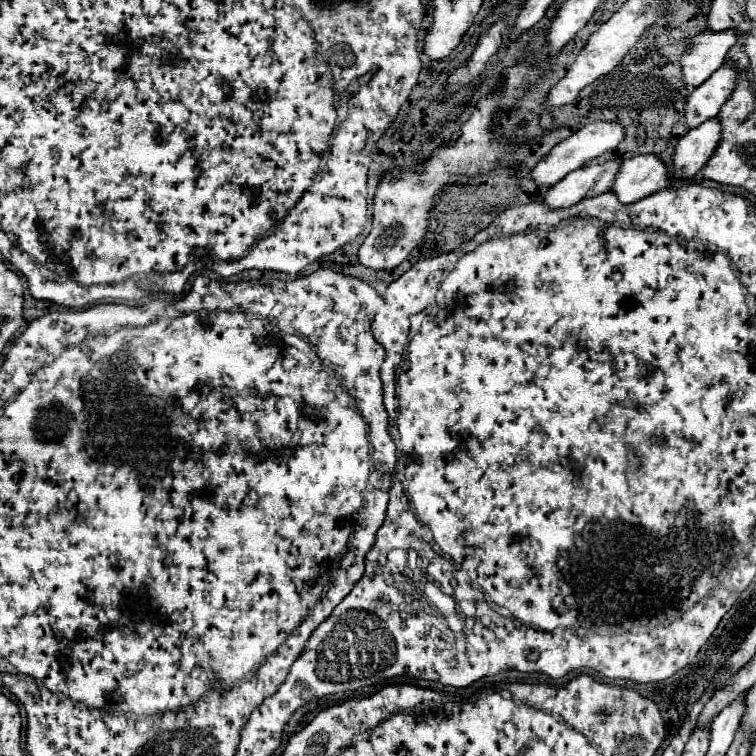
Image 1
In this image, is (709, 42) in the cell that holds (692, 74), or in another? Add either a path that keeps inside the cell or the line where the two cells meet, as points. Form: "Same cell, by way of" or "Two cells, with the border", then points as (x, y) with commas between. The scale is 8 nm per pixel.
Same cell, by way of (710, 60)

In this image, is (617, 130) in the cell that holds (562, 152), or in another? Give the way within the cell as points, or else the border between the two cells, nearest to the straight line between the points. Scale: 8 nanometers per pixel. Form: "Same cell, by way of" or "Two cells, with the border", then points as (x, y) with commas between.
Same cell, by way of (590, 143)

